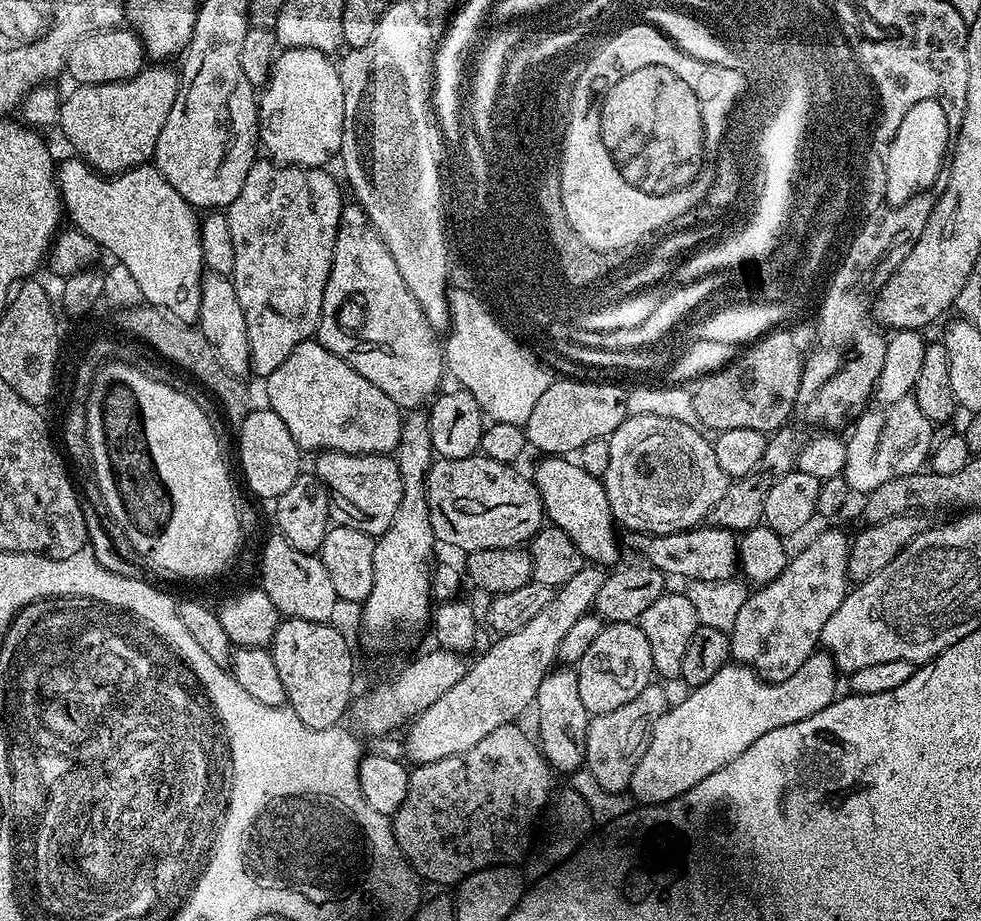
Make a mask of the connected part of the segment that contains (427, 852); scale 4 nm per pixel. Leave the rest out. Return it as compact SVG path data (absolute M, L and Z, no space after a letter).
M513 722L498 726L496 730L490 730L490 734L486 734L486 738L482 738L482 742L474 742L474 746L470 746L470 750L462 750L462 754L450 754L446 758L438 758L436 762L415 765L409 771L406 798L403 799L402 804L398 806L398 810L390 819L396 845L400 847L400 855L404 857L417 877L425 876L426 879L433 880L436 884L456 886L461 880L483 868L516 866L521 863L520 859L522 859L521 861L525 859L524 851L527 850L528 839L532 836L532 823L535 822L539 812L541 815L545 811L550 800L550 793L553 791L552 776L554 777L554 772L548 761L545 760L544 753L540 751L539 743L533 737L531 740L518 725L519 723Z

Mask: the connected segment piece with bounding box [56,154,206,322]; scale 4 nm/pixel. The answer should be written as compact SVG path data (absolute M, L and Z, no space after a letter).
M69 155L69 160L60 160L56 170L56 183L60 186L60 199L62 201L63 211L68 216L71 223L82 234L89 236L95 244L100 245L105 253L109 252L111 259L117 264L126 266L130 270L138 288L143 296L143 303L153 304L155 308L166 310L170 314L174 314L174 318L182 318L189 322L199 321L200 318L200 303L202 302L202 290L200 282L206 275L204 259L202 258L202 238L200 237L200 222L201 217L198 215L197 209L186 199L182 198L182 194L178 194L178 190L174 190L174 186L170 186L170 182L166 182L166 178L157 170L151 163L140 165L139 168L130 168L127 172L122 172L116 175L101 174L96 169L91 168L85 160L81 160L79 156Z

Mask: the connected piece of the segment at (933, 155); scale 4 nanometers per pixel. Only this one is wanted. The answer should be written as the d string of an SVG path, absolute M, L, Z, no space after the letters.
M930 99L912 106L886 149L888 169L886 201L890 205L905 204L915 194L931 189L930 186L935 182L939 172L941 175L943 171L951 138L948 115L940 103Z

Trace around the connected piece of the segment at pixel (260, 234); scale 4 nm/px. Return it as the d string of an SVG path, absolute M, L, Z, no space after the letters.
M260 158L250 166L250 174L246 174L246 183L238 198L228 205L226 215L230 222L230 238L234 242L234 270L230 279L238 294L242 314L246 314L253 377L266 378L274 374L274 370L290 358L294 346L315 337L345 203L345 197L340 197L340 188L328 170L281 166L271 159Z

